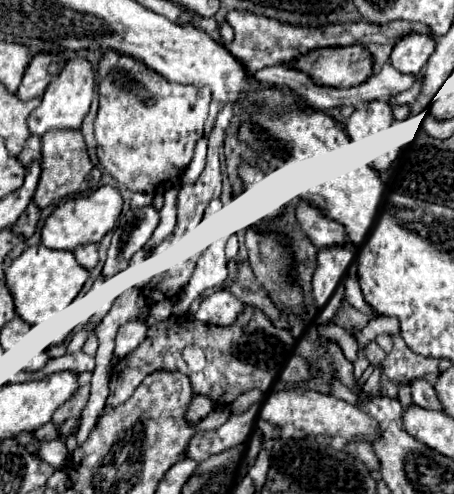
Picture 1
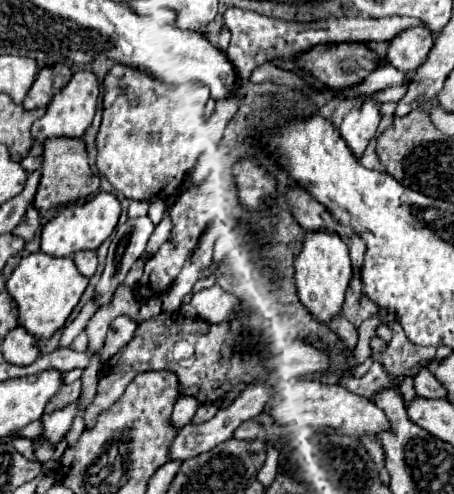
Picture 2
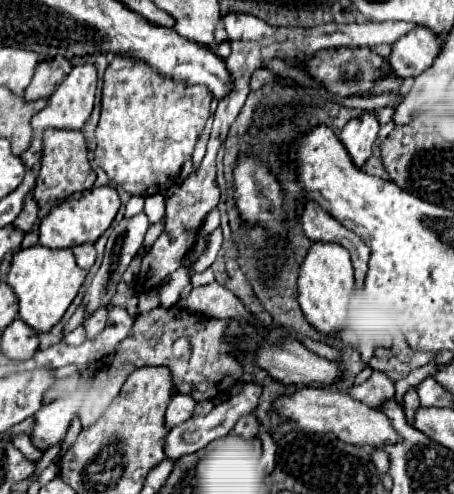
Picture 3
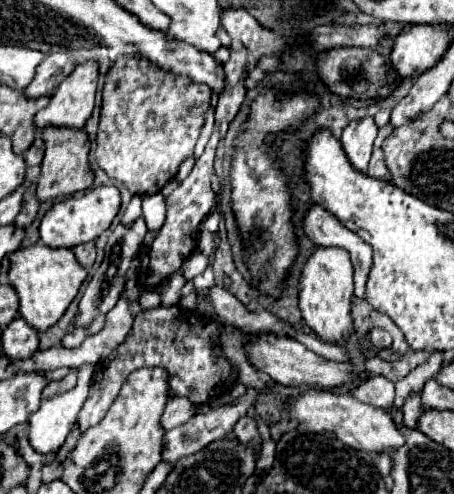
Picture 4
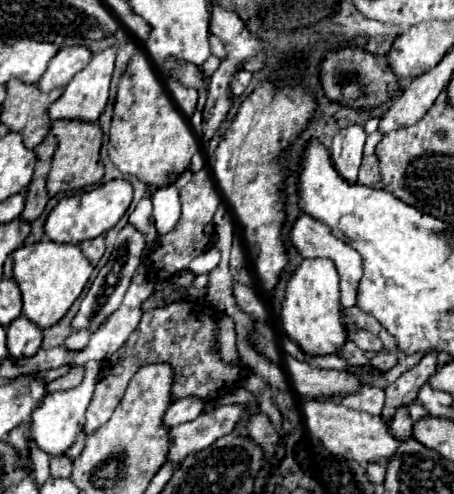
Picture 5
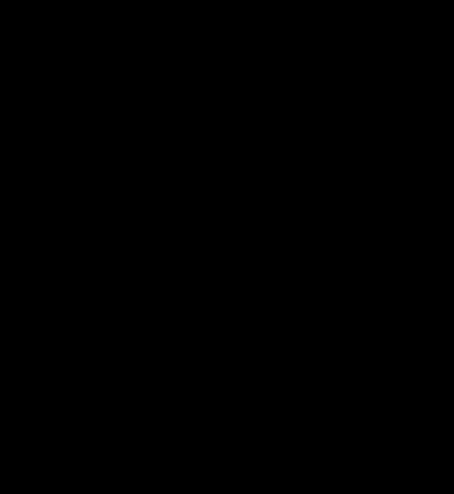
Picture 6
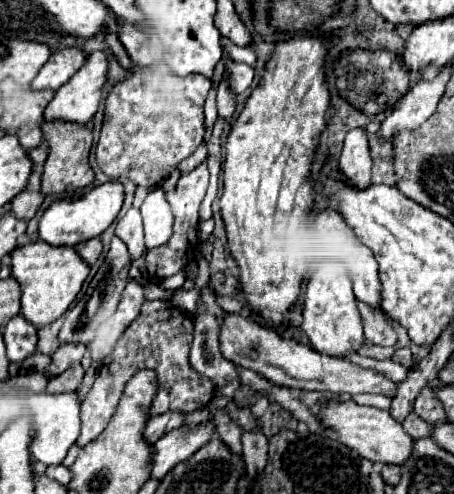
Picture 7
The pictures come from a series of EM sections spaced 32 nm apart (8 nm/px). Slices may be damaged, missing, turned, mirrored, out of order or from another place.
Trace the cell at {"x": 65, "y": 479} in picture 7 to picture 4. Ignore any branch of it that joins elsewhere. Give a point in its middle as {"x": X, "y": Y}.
{"x": 54, "y": 471}

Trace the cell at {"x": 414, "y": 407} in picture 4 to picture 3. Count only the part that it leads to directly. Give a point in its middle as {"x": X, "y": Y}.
{"x": 411, "y": 400}

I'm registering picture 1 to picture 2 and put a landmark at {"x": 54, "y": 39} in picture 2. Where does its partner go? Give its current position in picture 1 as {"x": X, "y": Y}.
{"x": 48, "y": 24}

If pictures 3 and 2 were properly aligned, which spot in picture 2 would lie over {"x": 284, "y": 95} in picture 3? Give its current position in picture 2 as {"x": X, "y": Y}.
{"x": 282, "y": 89}

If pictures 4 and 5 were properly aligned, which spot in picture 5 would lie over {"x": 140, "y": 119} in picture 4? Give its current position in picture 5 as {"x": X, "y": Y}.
{"x": 155, "y": 112}

